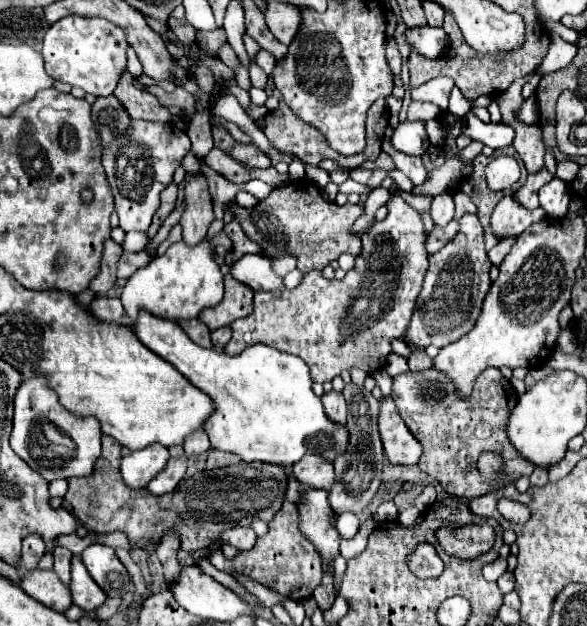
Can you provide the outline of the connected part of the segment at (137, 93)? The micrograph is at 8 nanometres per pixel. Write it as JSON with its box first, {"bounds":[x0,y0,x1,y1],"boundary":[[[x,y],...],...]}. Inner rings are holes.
{"bounds":[114,74,172,122],"boundary":[[[124,74],[122,82],[114,90],[114,96],[122,102],[130,118],[142,118],[142,120],[154,120],[154,122],[172,120],[172,114],[162,104],[158,104],[156,96],[138,88],[130,74]]]}

